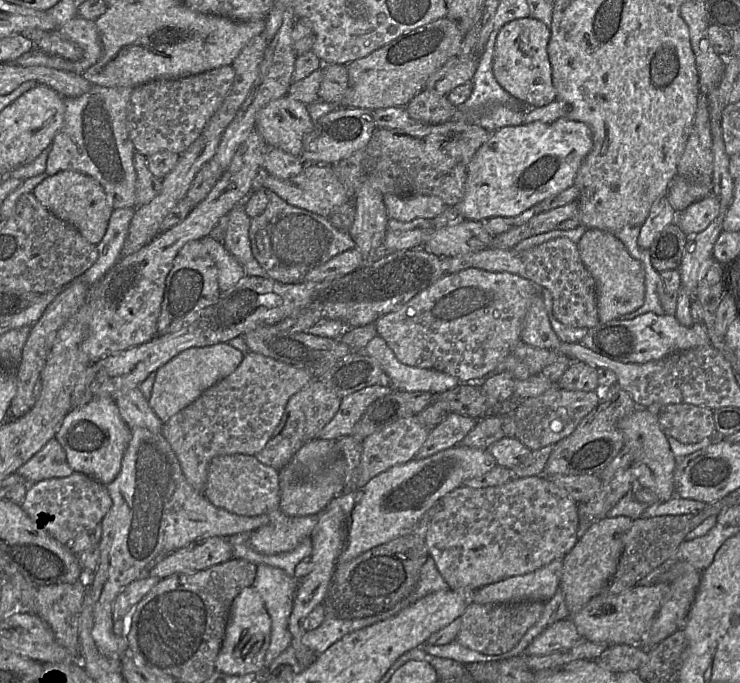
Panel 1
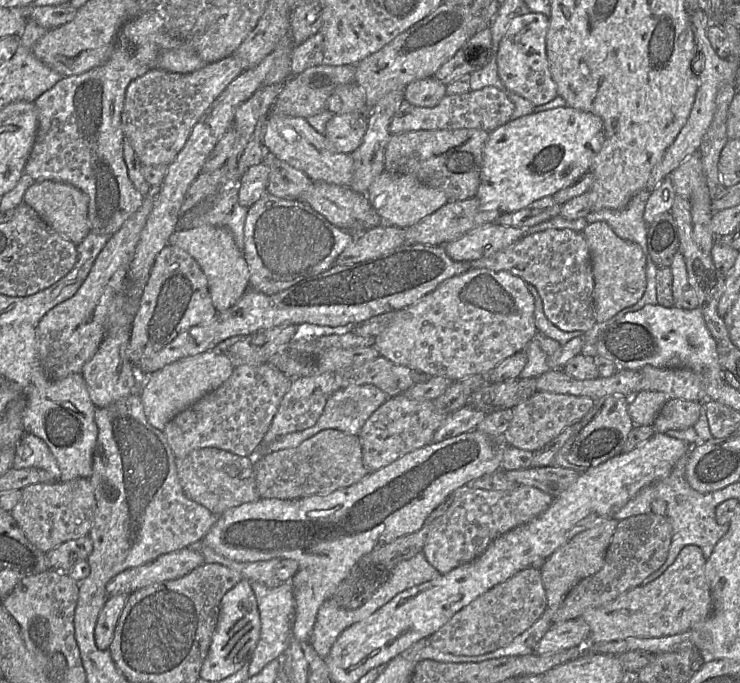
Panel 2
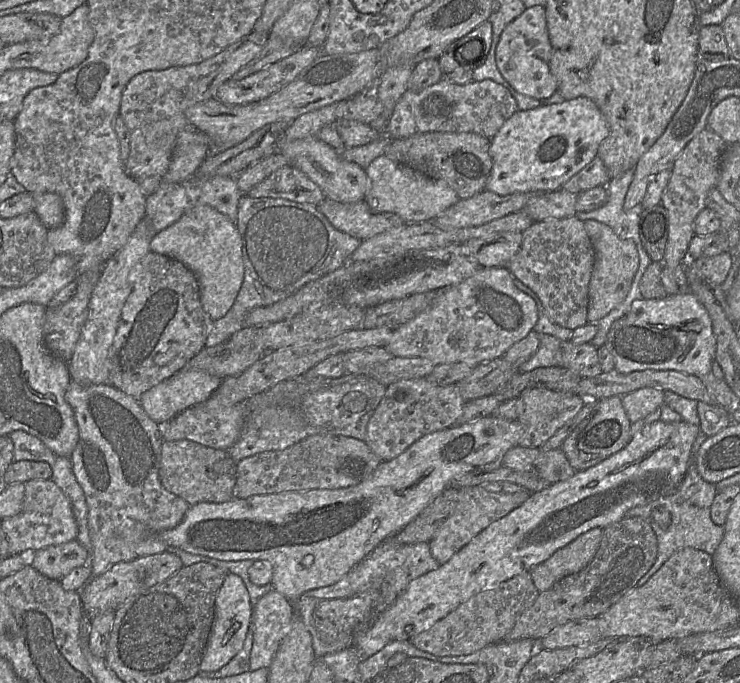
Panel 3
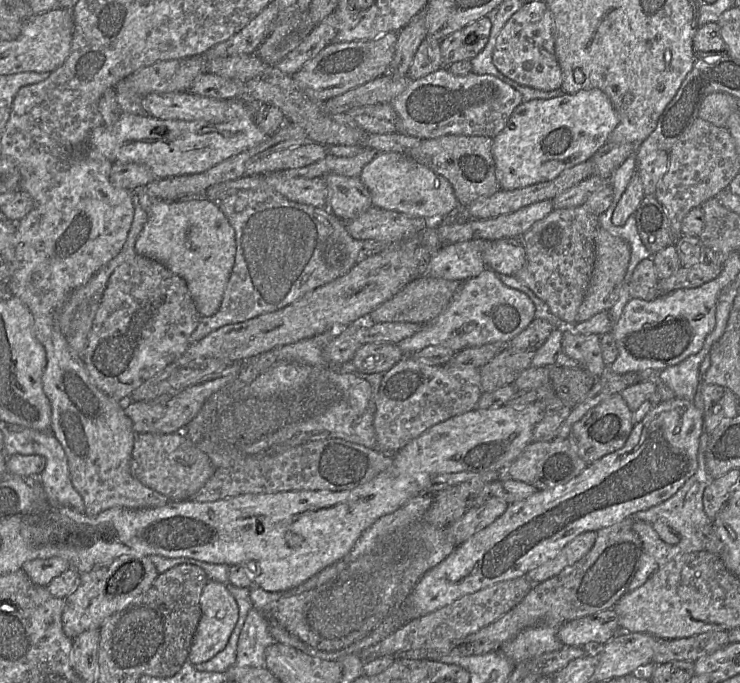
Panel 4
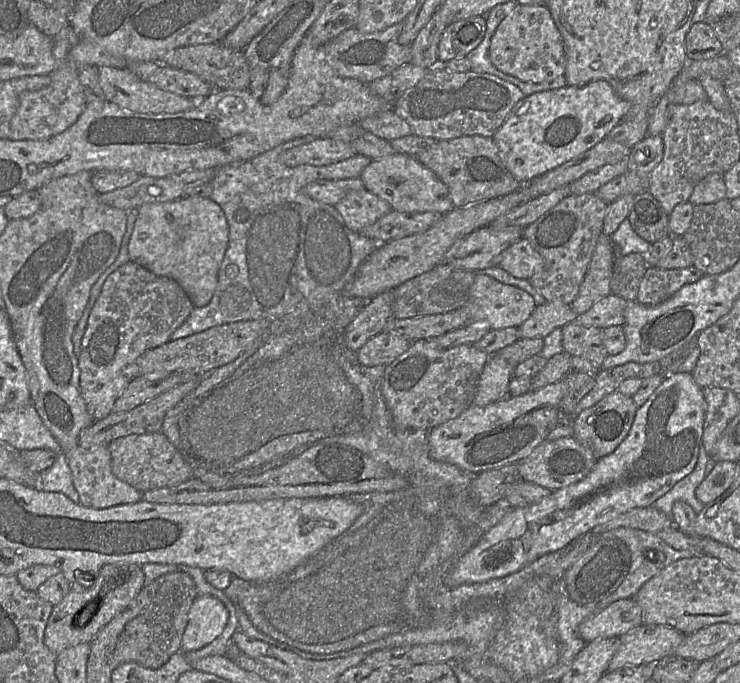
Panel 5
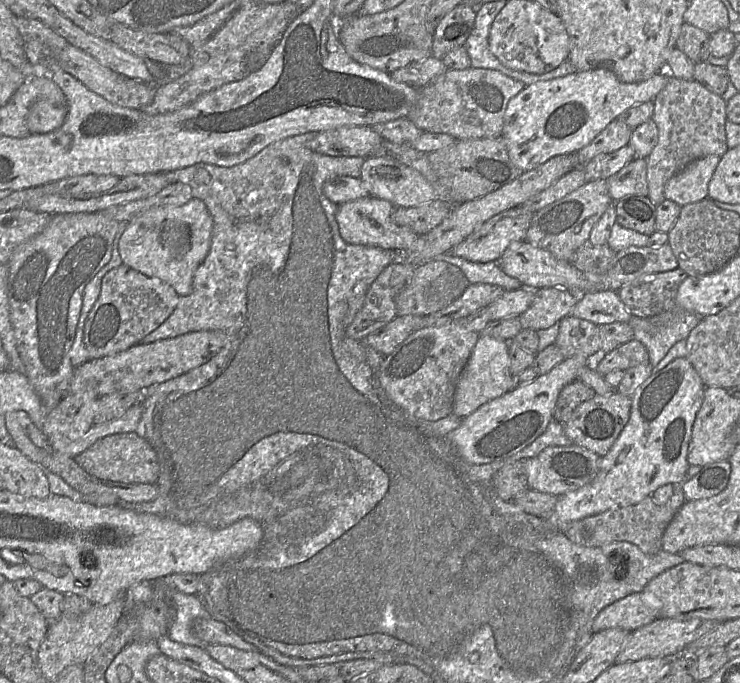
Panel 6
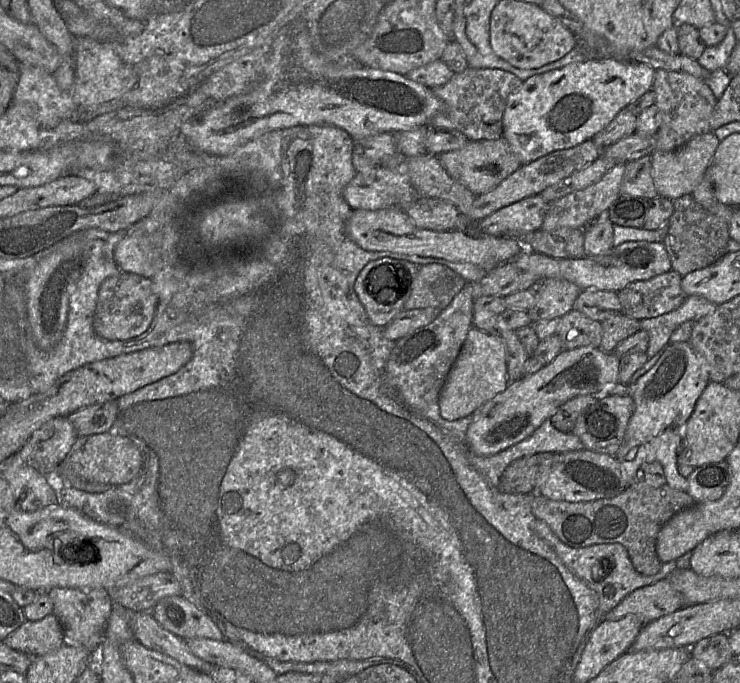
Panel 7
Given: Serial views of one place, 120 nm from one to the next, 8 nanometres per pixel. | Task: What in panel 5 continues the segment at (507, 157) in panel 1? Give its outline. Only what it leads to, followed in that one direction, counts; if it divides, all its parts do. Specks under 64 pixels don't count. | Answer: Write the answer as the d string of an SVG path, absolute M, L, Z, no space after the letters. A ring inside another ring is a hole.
M605 80L582 87L567 85L536 92L517 102L493 138L508 171L520 183L526 183L577 157L607 137L631 106Z

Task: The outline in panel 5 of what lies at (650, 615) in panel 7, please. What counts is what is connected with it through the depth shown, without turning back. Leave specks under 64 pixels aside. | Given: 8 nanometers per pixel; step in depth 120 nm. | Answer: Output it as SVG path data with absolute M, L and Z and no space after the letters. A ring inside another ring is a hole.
M621 599L583 621L579 634L589 643L598 638L620 637L642 624L642 609L635 599Z

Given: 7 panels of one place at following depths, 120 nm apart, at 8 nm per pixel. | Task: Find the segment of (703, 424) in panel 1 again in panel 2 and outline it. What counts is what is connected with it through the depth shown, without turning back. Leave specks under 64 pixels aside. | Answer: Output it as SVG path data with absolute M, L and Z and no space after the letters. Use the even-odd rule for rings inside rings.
M670 398L655 418L654 430L666 433L668 430L684 430L693 427L699 419L701 409L701 402Z

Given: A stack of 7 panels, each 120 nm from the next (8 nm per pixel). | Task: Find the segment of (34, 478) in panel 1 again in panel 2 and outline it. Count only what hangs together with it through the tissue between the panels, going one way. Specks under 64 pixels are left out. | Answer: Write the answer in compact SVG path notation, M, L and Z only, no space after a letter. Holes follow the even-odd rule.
M24 434L16 446L12 468L39 468L60 480L61 471L55 457L43 440L32 434Z

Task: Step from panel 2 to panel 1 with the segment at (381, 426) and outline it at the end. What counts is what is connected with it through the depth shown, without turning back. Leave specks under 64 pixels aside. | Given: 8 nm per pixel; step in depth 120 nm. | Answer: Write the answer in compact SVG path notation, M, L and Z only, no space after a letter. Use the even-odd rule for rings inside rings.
M418 416L402 418L384 429L369 435L362 442L363 451L358 470L357 483L354 490L364 487L372 478L399 464L414 459L424 445L430 429L425 427Z

